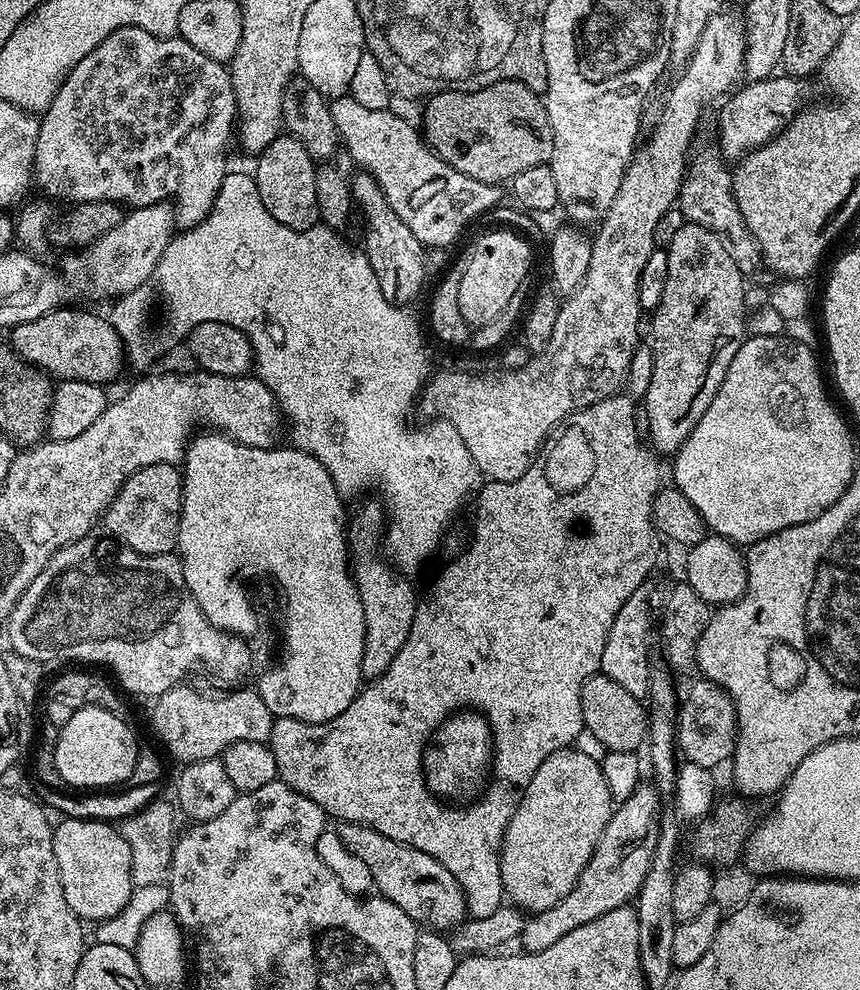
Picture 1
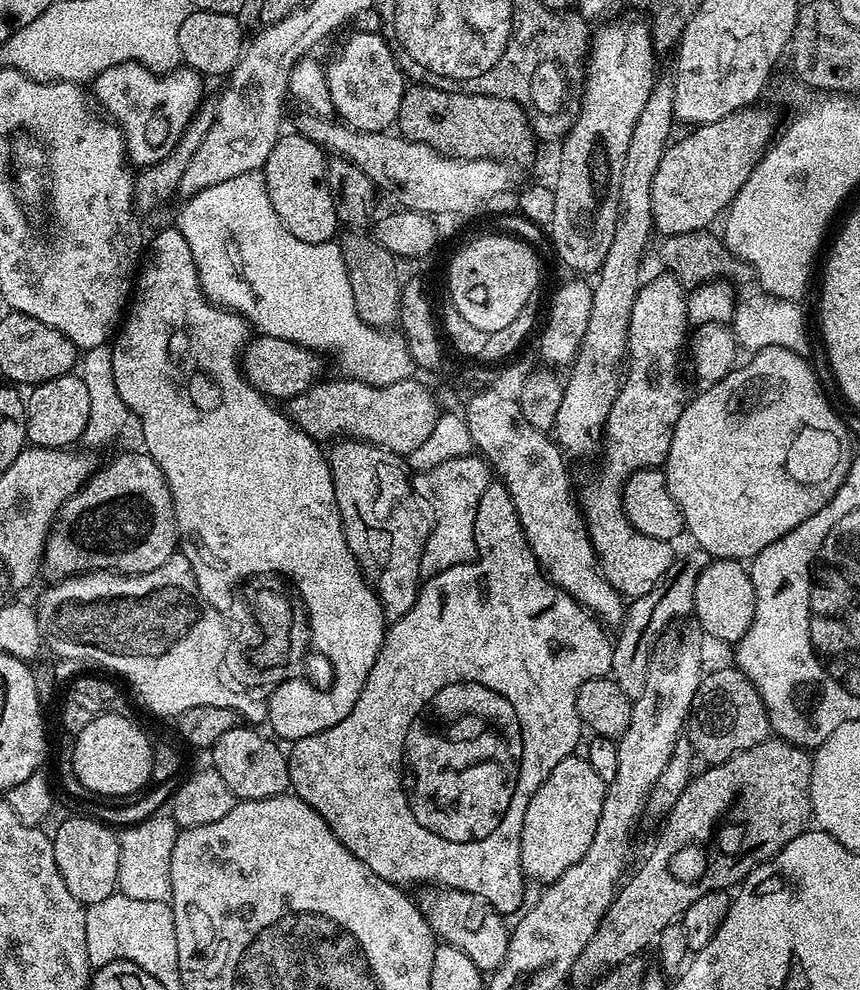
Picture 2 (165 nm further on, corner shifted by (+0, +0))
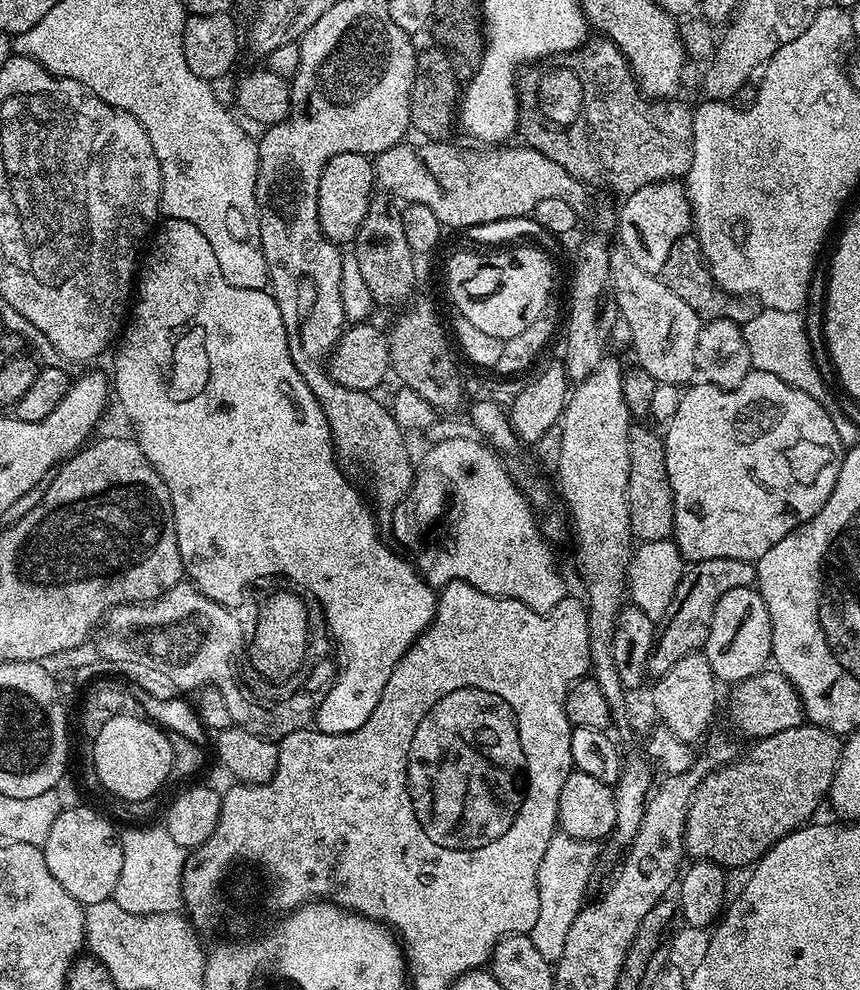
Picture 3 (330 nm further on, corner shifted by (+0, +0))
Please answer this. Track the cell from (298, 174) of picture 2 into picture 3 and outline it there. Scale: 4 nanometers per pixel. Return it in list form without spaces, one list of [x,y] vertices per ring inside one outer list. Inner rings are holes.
[[[347,152],[346,154],[338,154],[334,158],[330,158],[330,162],[322,170],[322,176],[318,182],[318,222],[322,234],[326,234],[326,238],[331,240],[337,246],[351,245],[356,239],[358,230],[362,226],[362,222],[368,213],[368,204],[374,198],[374,164],[365,153]]]

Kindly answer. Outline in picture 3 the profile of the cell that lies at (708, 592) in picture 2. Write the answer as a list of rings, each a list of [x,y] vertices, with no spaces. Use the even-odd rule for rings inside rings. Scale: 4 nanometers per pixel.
[[[755,587],[726,590],[714,606],[714,618],[710,618],[710,634],[702,649],[710,662],[717,681],[731,686],[765,671],[772,655],[772,627],[770,610]]]

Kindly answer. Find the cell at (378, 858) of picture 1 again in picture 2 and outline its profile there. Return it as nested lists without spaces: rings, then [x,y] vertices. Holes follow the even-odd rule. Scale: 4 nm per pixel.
[[[437,887],[419,897],[420,913],[443,943],[452,944],[462,950],[480,968],[481,973],[491,974],[500,967],[508,950],[509,925],[504,925],[505,917],[496,911],[495,906],[486,902],[478,894],[463,892],[457,888]]]

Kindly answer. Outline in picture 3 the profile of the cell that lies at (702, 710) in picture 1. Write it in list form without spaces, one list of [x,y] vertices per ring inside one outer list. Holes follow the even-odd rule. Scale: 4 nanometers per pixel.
[[[765,670],[746,678],[742,682],[731,685],[728,696],[728,720],[744,736],[752,736],[753,741],[764,740],[767,736],[782,734],[782,730],[796,728],[799,724],[805,723],[804,703],[800,695],[794,690],[794,686],[786,679],[781,672]]]

